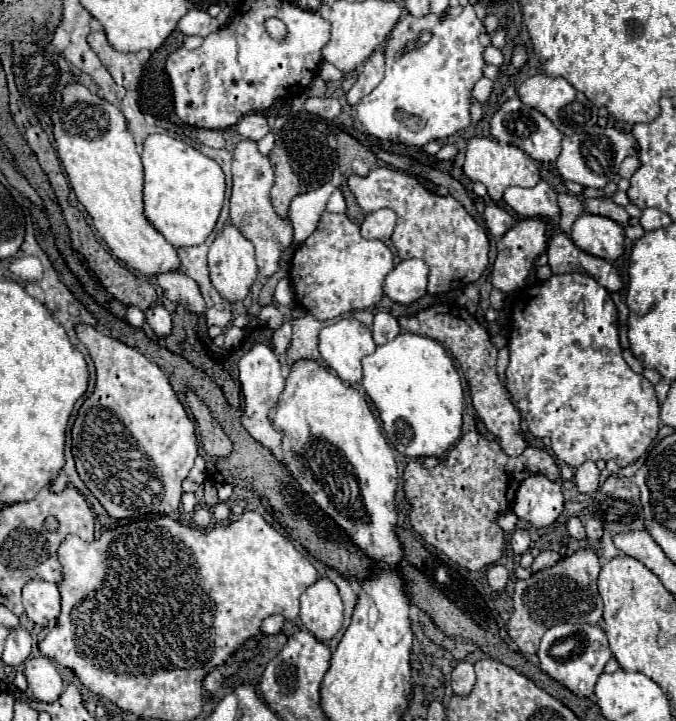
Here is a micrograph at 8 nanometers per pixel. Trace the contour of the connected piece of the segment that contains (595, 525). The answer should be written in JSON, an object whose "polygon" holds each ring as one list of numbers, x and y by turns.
{"polygon":[[590,518,590,520,588,520,588,524,586,524,586,536,588,536,588,540,590,540,590,542,600,540,600,538,602,538,602,524,600,524,598,520]]}

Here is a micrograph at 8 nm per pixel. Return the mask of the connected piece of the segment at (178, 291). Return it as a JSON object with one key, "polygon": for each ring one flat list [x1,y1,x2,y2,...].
{"polygon":[[174,270,174,272,156,274,154,278,156,278,158,286,164,290,164,294,168,296,168,300,182,304,184,308,188,308,194,314,206,312,206,302,200,294,200,288,190,276]]}

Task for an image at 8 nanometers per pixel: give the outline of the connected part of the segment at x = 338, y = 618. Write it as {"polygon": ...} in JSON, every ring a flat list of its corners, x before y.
{"polygon":[[318,578,300,596,300,620,320,640,328,642,340,630,343,619,342,598,330,578]]}

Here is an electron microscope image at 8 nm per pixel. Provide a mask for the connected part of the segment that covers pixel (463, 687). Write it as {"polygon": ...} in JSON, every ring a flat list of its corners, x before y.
{"polygon":[[458,662,452,670,452,690,456,696,468,696,476,684,474,666,470,662]]}

